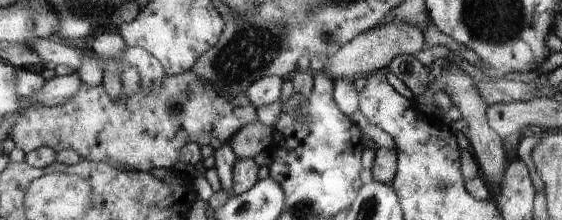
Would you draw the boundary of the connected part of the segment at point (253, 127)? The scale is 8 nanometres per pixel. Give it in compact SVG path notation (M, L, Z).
M259 120L254 124L246 124L236 135L233 136L229 144L237 156L237 160L242 158L254 159L260 152L273 147L272 128Z

